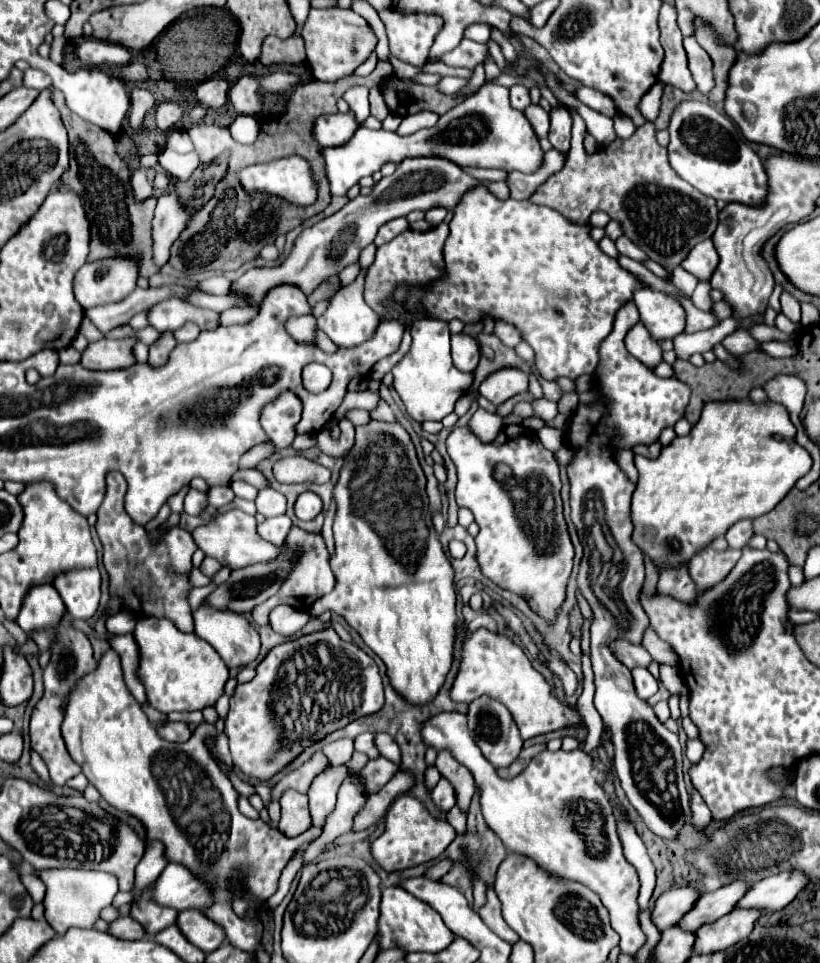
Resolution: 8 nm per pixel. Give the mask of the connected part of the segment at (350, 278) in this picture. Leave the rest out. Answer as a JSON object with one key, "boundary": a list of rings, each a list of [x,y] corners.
{"boundary":[[[356,262],[344,268],[344,270],[342,270],[342,272],[339,274],[339,280],[341,286],[345,287],[350,283],[352,283],[357,278],[359,272],[360,272],[359,262]]]}

